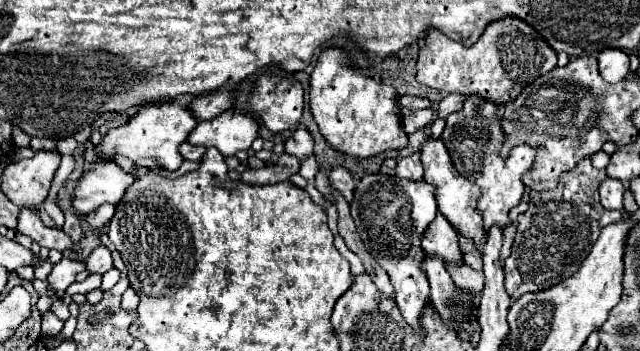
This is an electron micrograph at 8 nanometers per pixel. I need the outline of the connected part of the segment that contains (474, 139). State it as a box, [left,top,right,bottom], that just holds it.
[442,97,536,233]

